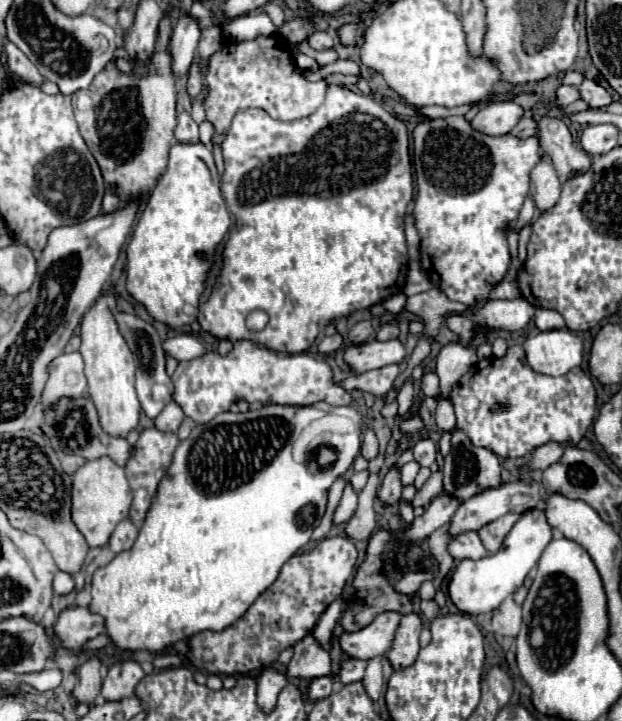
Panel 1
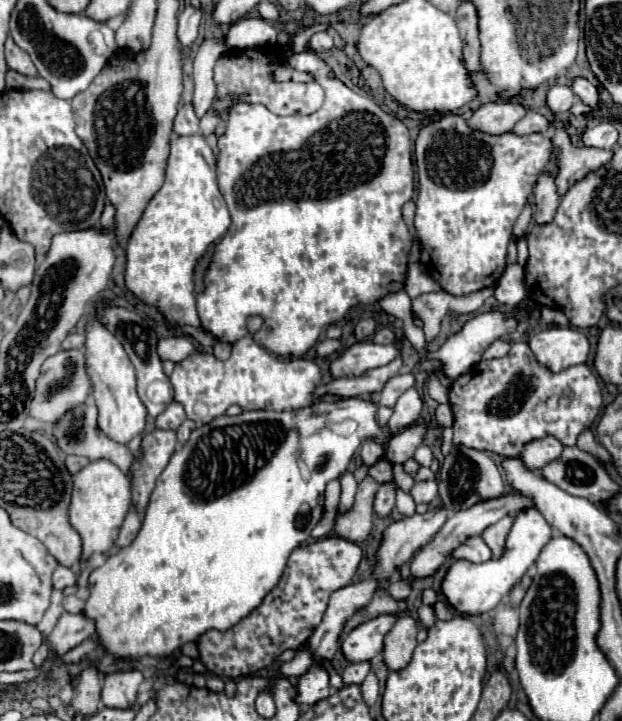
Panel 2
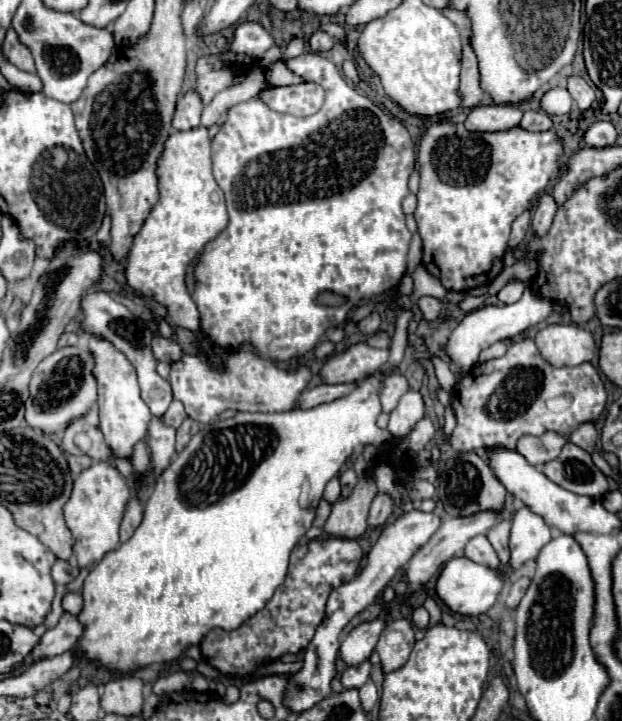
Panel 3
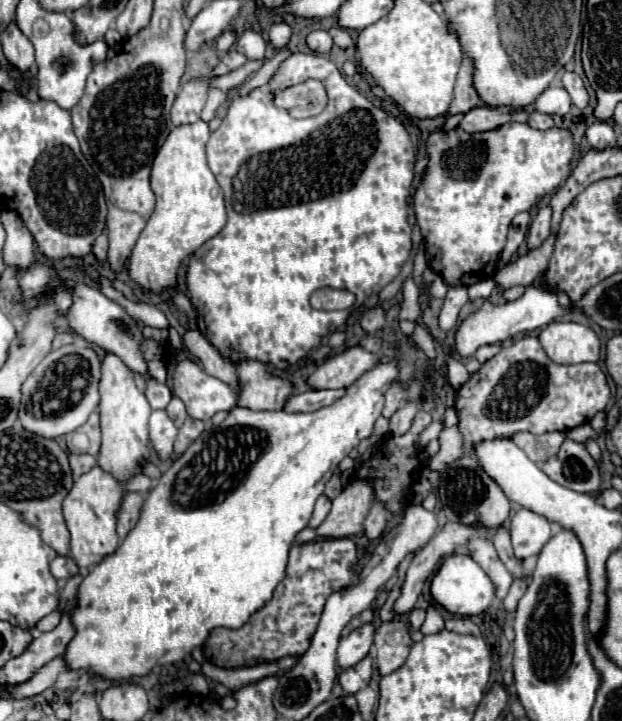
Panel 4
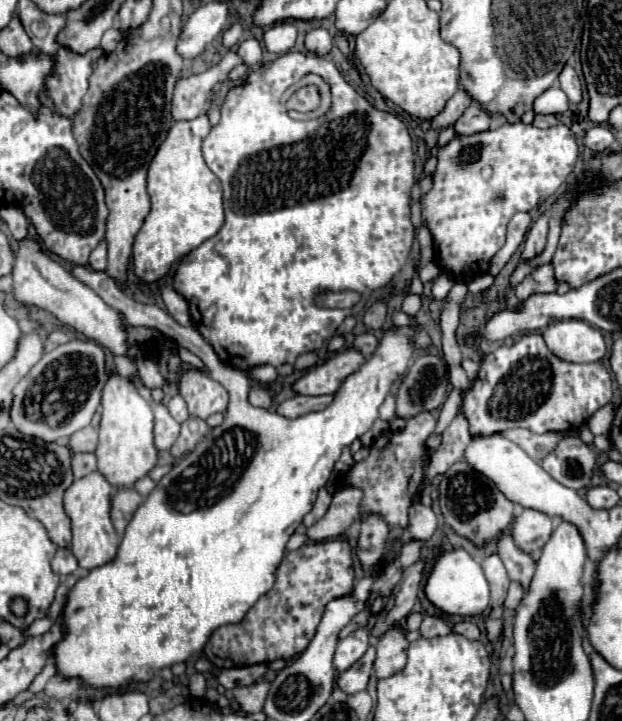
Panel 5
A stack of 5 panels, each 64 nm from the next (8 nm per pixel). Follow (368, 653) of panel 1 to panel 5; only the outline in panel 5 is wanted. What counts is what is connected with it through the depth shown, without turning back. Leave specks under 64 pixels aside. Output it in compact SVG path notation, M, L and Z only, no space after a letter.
M358 628L350 636L342 638L338 642L336 654L334 654L334 666L338 672L348 670L356 660L364 656L364 652L370 646L370 630L368 628Z

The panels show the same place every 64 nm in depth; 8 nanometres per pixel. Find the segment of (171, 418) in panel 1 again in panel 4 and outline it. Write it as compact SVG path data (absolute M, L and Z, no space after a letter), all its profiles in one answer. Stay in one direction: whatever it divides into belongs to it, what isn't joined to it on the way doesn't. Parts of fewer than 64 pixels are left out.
M172 398L170 400L170 404L168 404L168 408L166 408L166 412L168 412L168 416L174 420L174 424L176 426L182 426L182 422L186 420L186 408L184 408L184 402L180 400L180 398Z

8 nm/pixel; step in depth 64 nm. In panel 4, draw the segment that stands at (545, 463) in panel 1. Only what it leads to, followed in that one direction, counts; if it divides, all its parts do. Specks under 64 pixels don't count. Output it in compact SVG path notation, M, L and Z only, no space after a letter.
M520 432L512 440L518 448L522 448L526 452L526 456L532 462L544 464L548 458L556 456L556 452L560 450L560 444L566 440L566 434L564 432L546 432L546 434L534 436L530 432Z

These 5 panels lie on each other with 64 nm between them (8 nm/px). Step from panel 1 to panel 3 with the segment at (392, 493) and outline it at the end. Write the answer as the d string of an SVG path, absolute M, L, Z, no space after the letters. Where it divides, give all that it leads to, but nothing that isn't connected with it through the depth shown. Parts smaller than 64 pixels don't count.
M378 492L370 506L370 518L368 518L370 526L382 526L388 520L388 516L392 514L392 508L394 508L394 502L392 502L390 494Z

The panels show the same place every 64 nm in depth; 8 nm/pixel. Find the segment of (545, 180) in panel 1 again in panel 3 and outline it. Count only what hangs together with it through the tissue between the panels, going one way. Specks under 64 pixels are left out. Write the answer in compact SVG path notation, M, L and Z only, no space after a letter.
M544 192L544 194L538 198L538 206L536 206L536 212L534 212L534 216L532 216L534 234L542 236L542 234L548 232L554 216L556 216L556 210L558 210L556 200L552 198L552 194Z

